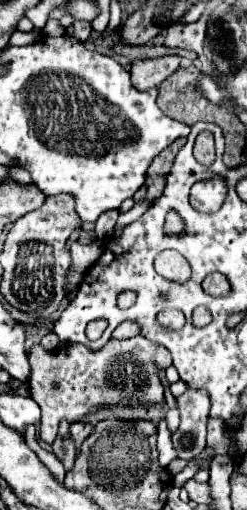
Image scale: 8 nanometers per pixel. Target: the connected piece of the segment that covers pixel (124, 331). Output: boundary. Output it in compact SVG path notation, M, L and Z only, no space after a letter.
M130 321L120 323L112 333L112 337L116 337L116 339L130 339L132 335L138 335L138 325L130 323Z

